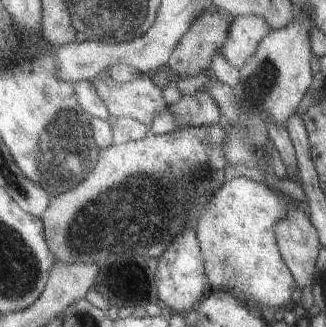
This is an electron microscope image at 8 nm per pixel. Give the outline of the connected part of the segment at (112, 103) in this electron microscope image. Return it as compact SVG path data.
M151 74L140 75L121 83L110 75L92 81L98 96L104 101L111 119L130 117L149 125L167 108L163 90L152 80Z

